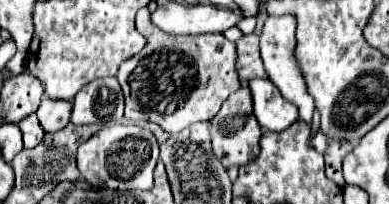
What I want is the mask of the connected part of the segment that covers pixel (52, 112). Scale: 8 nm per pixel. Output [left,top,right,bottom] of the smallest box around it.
[36,97,72,133]

